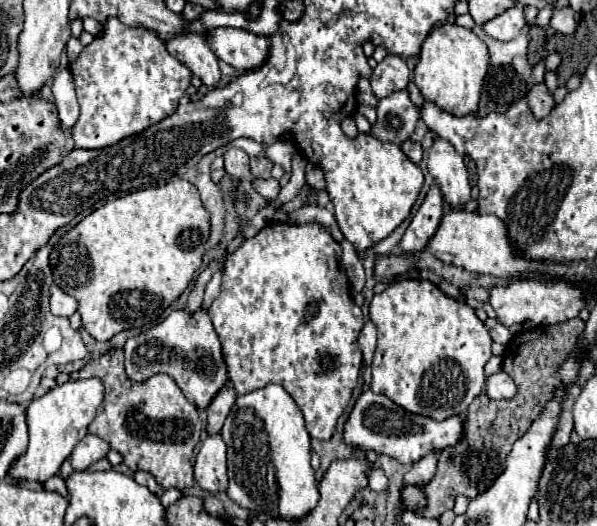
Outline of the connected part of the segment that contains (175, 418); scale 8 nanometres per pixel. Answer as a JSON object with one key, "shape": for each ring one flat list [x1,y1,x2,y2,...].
{"shape":[[109,351,97,361,91,361,83,371,73,373,71,379,99,377,105,385,105,399,97,409,89,433,99,435,111,449,123,455,123,463,131,471,151,473,165,489,185,489,193,481,193,449,199,443,201,419,195,403,191,403,181,387,169,375,153,375,145,383,133,383,123,369,123,351]]}

